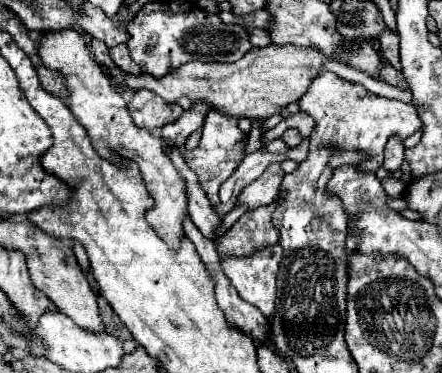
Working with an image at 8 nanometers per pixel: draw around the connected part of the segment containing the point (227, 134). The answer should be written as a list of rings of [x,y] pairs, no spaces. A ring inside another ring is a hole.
[[[211,110],[205,118],[203,136],[199,140],[199,146],[195,150],[185,150],[187,166],[197,174],[199,184],[203,186],[203,190],[207,192],[207,196],[213,204],[219,202],[217,192],[219,192],[221,182],[225,182],[227,176],[231,176],[237,170],[239,162],[245,158],[245,154],[243,154],[245,142],[247,142],[247,134],[239,130],[237,118],[227,116],[227,114],[219,114],[219,110]]]

